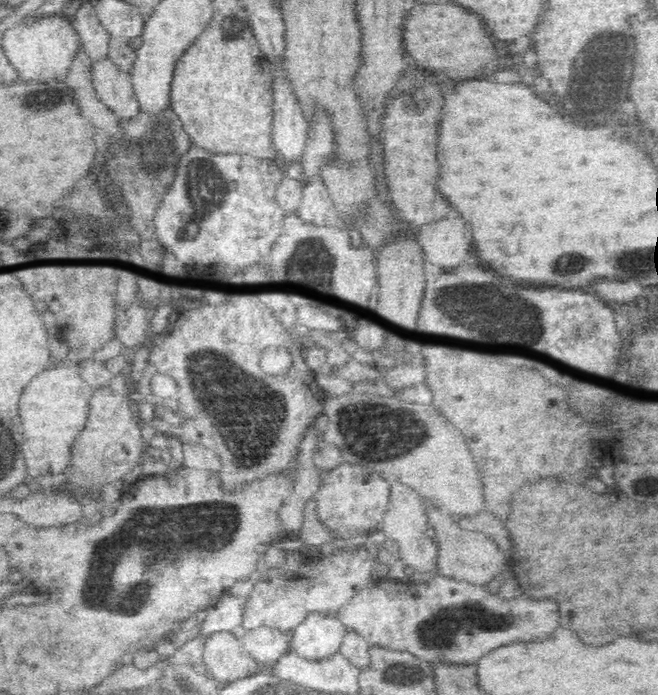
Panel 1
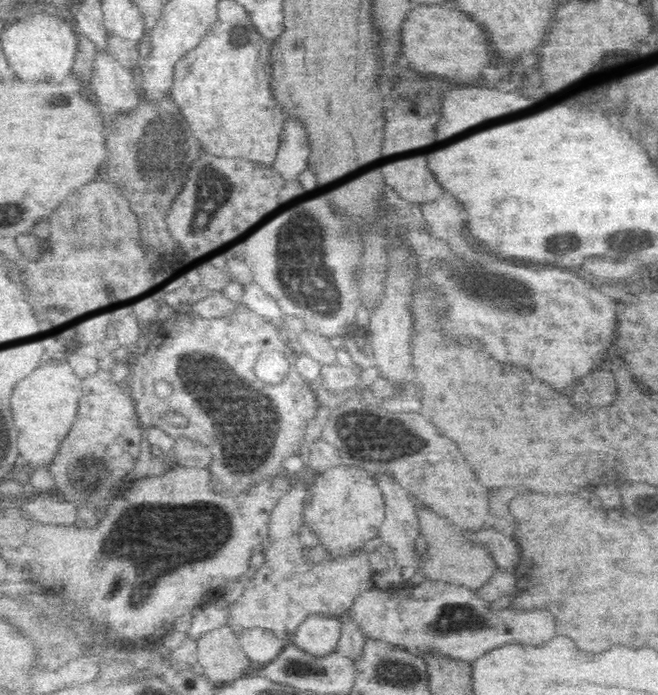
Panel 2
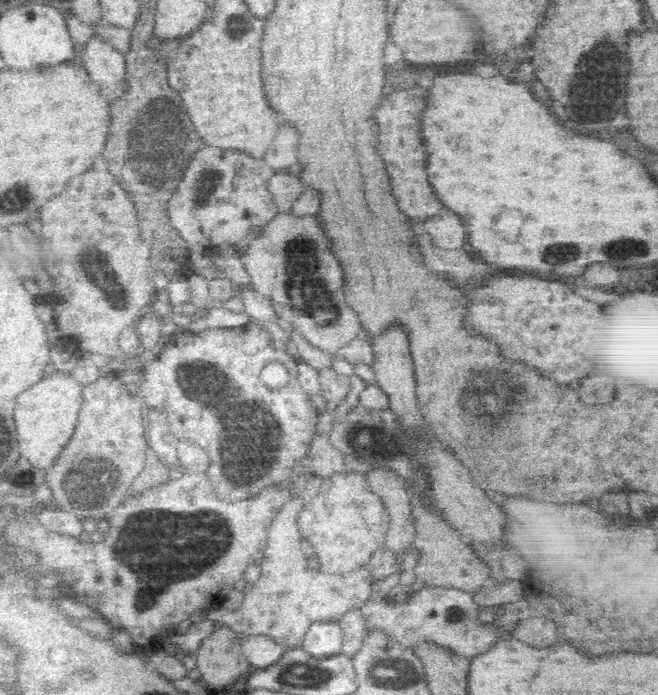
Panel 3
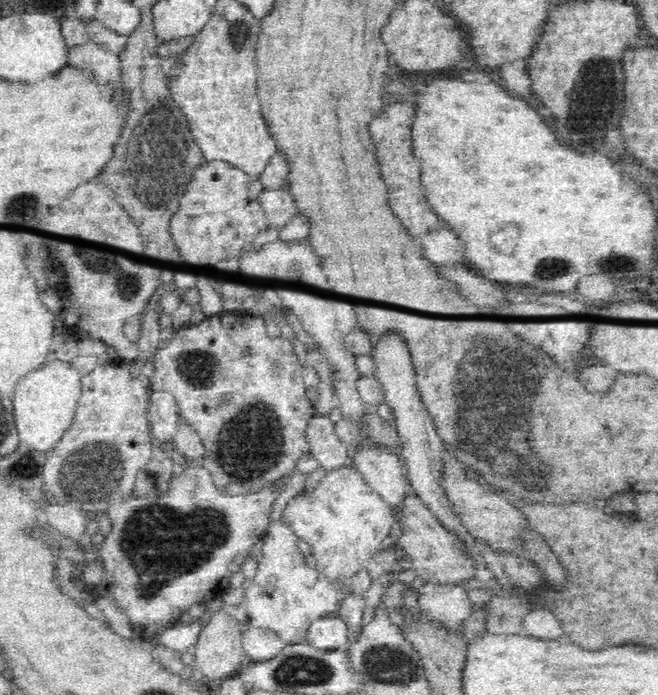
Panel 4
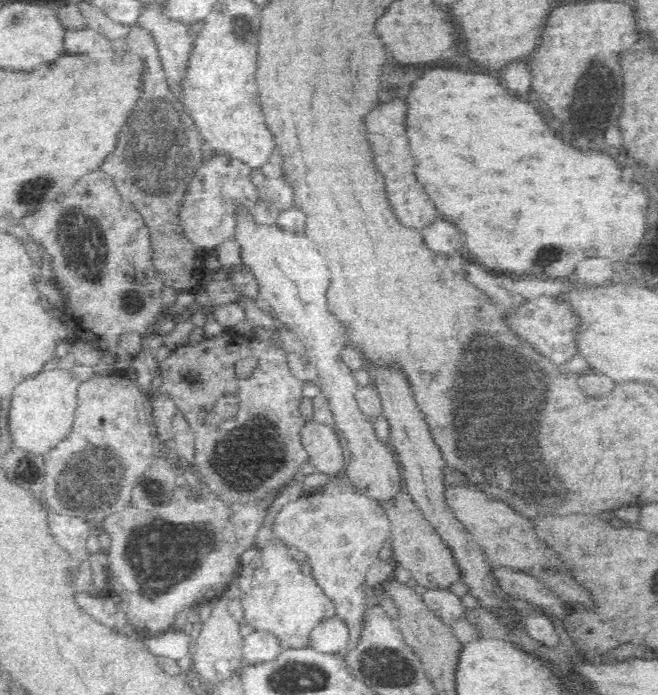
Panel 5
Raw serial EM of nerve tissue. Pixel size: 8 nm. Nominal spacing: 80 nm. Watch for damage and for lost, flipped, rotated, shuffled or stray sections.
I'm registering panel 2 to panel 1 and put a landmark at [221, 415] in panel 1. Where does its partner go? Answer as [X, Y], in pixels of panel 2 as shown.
[218, 415]

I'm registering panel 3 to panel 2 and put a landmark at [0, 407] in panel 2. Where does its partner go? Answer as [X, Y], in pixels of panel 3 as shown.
[4, 419]

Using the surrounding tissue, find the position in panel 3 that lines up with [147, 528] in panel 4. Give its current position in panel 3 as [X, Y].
[146, 535]

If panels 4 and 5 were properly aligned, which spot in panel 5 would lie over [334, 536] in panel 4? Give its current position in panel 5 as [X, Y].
[333, 542]

